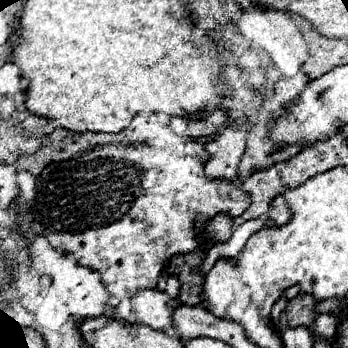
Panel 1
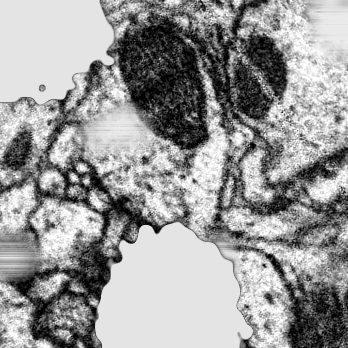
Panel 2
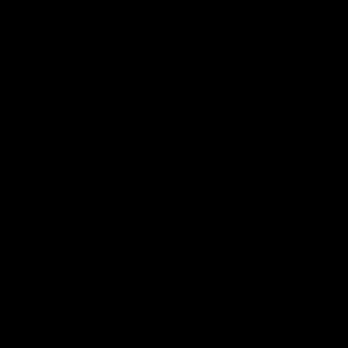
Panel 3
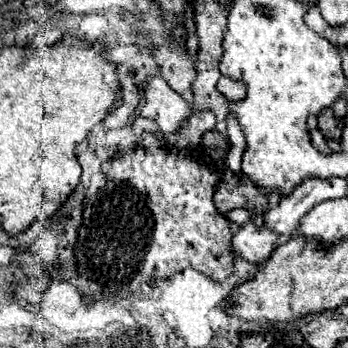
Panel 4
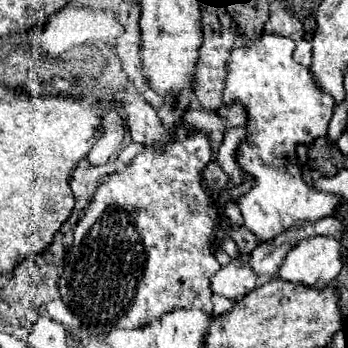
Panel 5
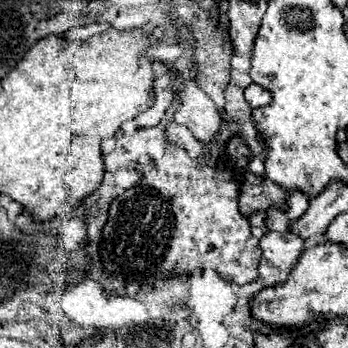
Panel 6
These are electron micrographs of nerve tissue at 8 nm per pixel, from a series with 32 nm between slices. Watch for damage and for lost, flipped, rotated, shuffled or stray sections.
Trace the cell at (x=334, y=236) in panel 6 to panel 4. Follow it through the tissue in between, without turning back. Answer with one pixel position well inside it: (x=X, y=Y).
(x=333, y=221)

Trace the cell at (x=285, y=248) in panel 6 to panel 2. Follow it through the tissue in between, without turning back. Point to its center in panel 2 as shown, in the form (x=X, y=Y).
(x=64, y=149)

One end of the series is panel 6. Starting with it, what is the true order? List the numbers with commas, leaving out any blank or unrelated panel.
6, 4, 1, 5, 2

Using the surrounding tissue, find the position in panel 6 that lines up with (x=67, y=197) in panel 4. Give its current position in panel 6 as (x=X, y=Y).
(x=92, y=195)

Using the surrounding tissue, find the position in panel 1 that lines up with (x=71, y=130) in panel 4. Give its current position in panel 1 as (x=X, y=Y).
(x=151, y=97)

